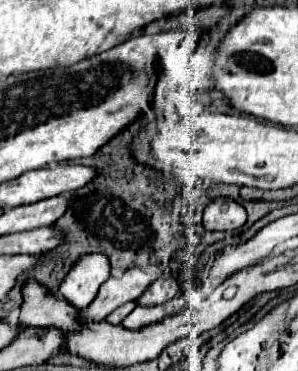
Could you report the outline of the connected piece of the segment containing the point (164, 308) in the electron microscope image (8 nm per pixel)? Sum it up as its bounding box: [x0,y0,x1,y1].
[122,290,188,330]

